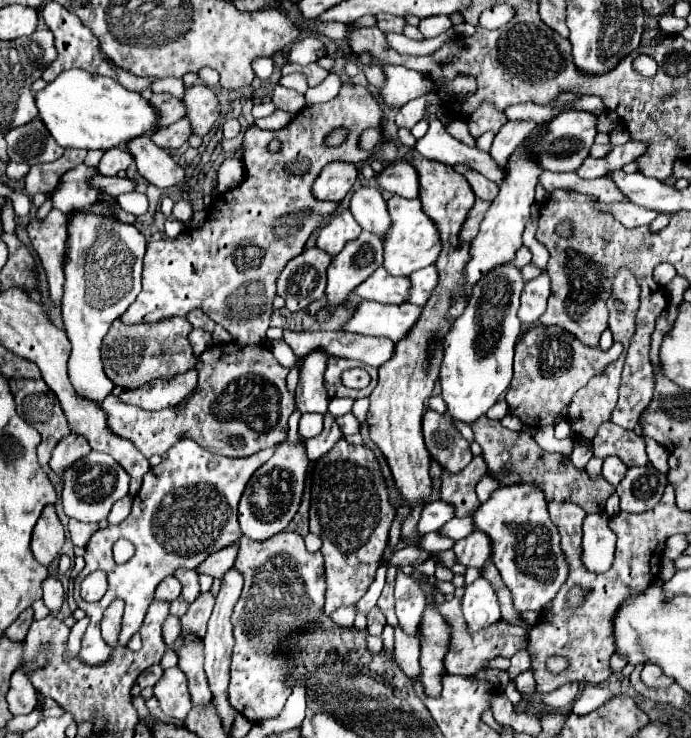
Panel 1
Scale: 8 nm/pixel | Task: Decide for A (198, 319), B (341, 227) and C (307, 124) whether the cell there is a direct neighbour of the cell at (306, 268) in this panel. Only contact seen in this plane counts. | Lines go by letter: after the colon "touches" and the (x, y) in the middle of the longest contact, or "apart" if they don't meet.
A: apart
B: touches (323, 251)
C: touches (284, 268)

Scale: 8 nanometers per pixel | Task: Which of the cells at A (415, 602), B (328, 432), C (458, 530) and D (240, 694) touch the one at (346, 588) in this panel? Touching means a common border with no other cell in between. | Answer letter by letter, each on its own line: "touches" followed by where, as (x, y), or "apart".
A: apart
B: touches (329, 450)
C: apart
D: touches (325, 580)

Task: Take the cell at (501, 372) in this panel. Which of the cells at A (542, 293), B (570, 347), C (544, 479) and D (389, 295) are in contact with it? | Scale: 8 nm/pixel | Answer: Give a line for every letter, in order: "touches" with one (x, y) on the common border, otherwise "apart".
A: touches (519, 306)
B: touches (513, 361)
C: touches (477, 418)
D: apart

